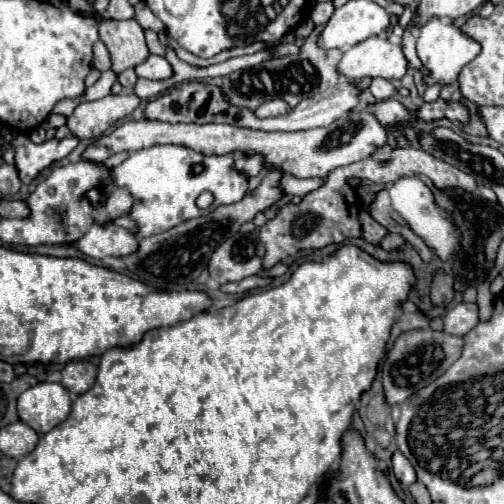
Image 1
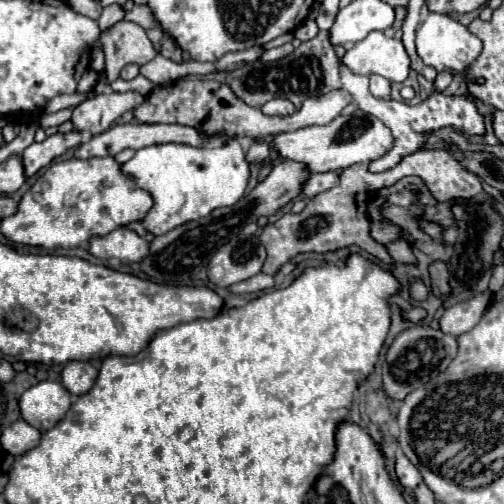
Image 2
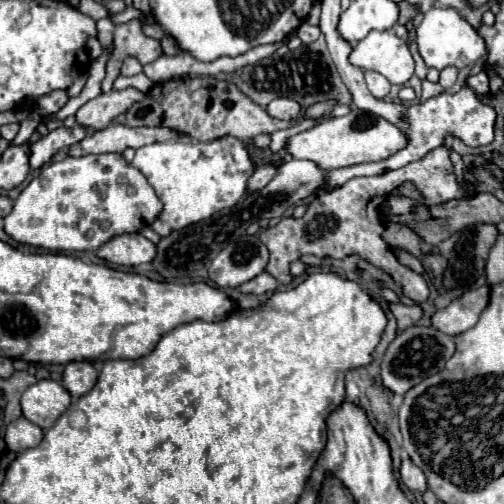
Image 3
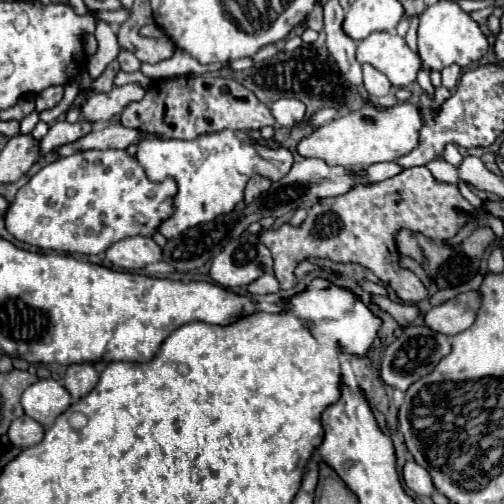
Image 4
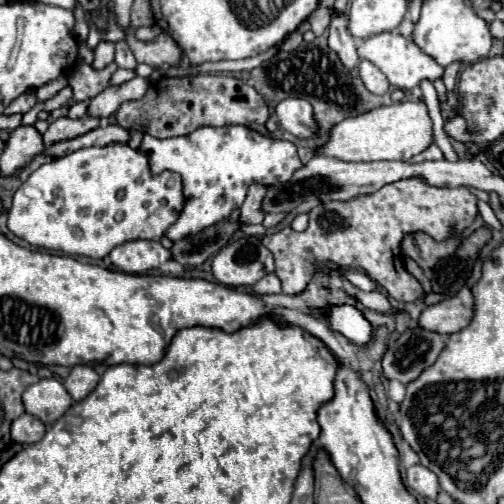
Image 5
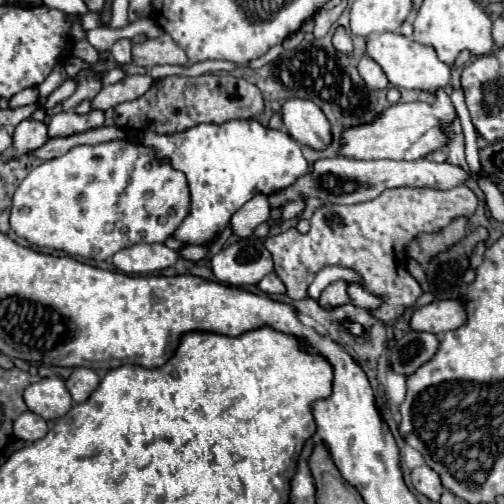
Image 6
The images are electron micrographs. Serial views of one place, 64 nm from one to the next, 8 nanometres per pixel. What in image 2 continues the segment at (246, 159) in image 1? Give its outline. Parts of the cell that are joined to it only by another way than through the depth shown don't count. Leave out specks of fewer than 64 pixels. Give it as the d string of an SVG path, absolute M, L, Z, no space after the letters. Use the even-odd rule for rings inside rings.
M254 140L246 152L246 162L248 164L262 164L268 160L268 156L270 156L268 144L264 140Z

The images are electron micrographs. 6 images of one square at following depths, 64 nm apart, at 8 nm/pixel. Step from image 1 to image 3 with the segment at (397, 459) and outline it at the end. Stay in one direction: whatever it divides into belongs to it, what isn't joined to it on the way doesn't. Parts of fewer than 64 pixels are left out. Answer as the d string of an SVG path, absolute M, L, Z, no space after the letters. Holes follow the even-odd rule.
M408 456L402 458L400 478L402 478L402 482L404 482L412 492L424 492L426 486L428 486L424 472L420 472L420 468L416 468Z

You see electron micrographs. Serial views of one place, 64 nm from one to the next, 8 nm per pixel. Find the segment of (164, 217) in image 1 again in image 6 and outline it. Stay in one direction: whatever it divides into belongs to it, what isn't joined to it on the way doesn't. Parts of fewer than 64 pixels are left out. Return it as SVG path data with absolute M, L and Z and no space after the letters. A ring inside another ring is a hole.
M256 120L198 124L188 132L172 136L146 132L144 146L154 148L158 160L170 160L174 170L186 174L190 188L190 212L172 236L190 244L204 244L212 240L216 232L222 232L228 226L232 214L256 192L272 194L308 172L308 162L300 152L300 144L284 132L264 128Z

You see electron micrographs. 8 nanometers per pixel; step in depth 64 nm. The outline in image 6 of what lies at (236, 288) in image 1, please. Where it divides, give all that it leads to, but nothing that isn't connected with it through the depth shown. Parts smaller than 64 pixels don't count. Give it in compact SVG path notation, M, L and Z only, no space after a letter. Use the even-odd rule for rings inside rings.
M274 272L268 274L268 276L264 276L264 280L260 280L258 288L260 288L262 292L266 292L266 294L284 294L284 292L286 292L282 280L280 280Z

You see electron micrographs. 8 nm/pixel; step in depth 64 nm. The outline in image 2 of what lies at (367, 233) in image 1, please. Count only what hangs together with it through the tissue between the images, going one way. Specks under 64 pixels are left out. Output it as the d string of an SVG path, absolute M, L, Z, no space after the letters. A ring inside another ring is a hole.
M370 222L370 236L380 244L388 244L390 240L398 238L400 234L398 234L396 226L390 226L384 222Z

